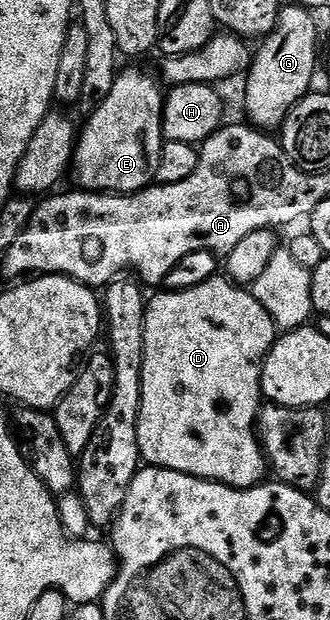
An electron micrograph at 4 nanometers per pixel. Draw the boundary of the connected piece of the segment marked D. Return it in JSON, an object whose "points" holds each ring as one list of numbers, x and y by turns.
{"points":[[226,277,223,278,211,278,208,282,201,283,200,286,191,286,188,290,175,290,172,294,159,294,155,299,152,297,150,301,148,301,147,315,145,316,145,364,143,365,143,383,141,384,141,408,139,409,139,419,137,420,137,444,139,445,139,457,148,466,160,466,166,470,176,470,177,472,191,474,194,478,208,478,211,482,224,482,225,485,232,486,238,490,248,490,251,486,260,485,269,474,267,458,263,454,262,444,259,443,257,423,259,421,259,411,265,402,263,396,263,362,267,358,267,354,271,351,271,346,276,340,277,331,273,320,269,316,269,312,265,312,265,308,261,308,261,304,255,299,254,293,252,293,250,289,240,286,228,280]]}

